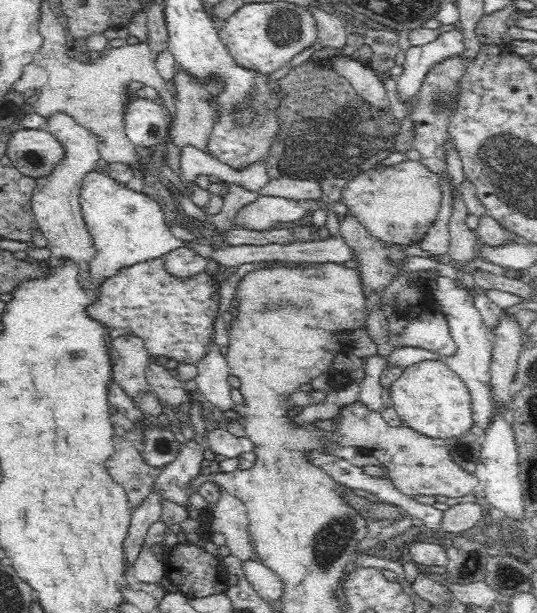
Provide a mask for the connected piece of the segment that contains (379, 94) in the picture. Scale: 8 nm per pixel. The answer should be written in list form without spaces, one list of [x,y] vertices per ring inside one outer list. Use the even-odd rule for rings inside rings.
[[[333,55],[328,60],[333,69],[349,80],[356,94],[361,96],[365,102],[379,110],[390,109],[387,91],[374,69],[347,56]]]

